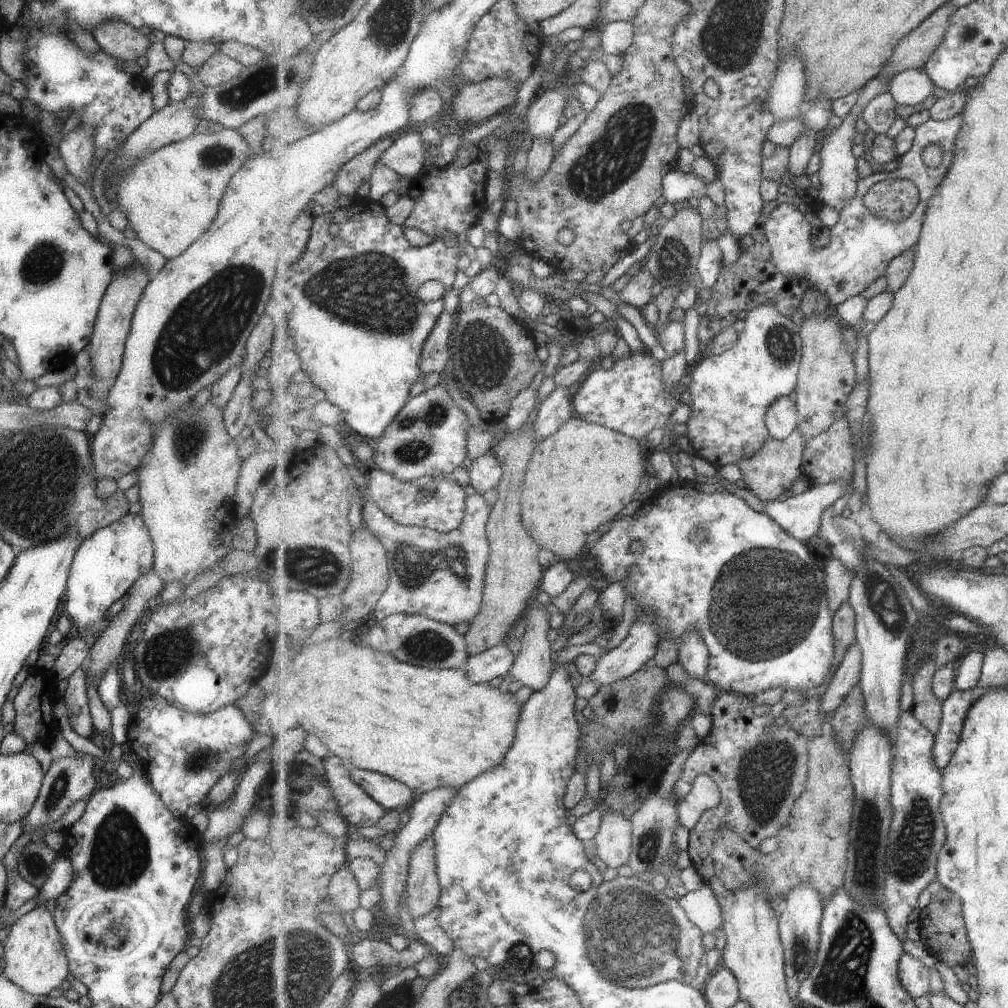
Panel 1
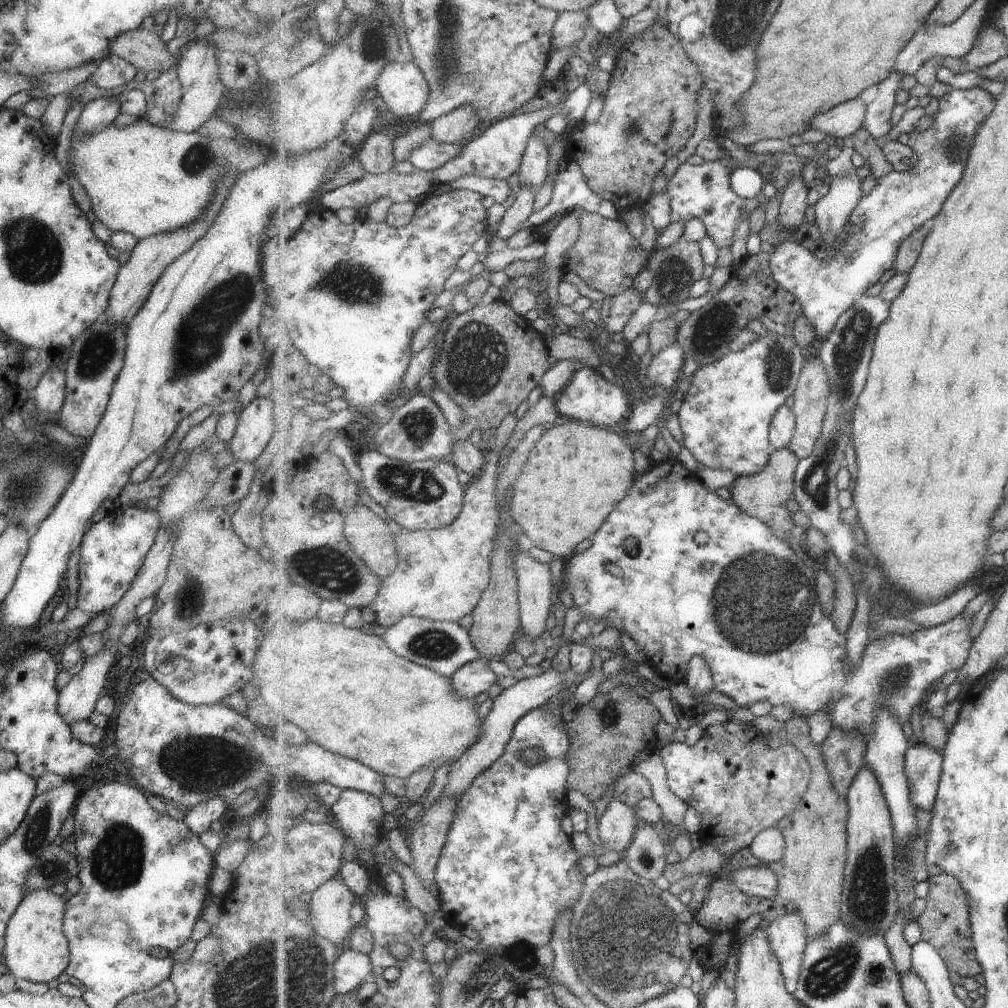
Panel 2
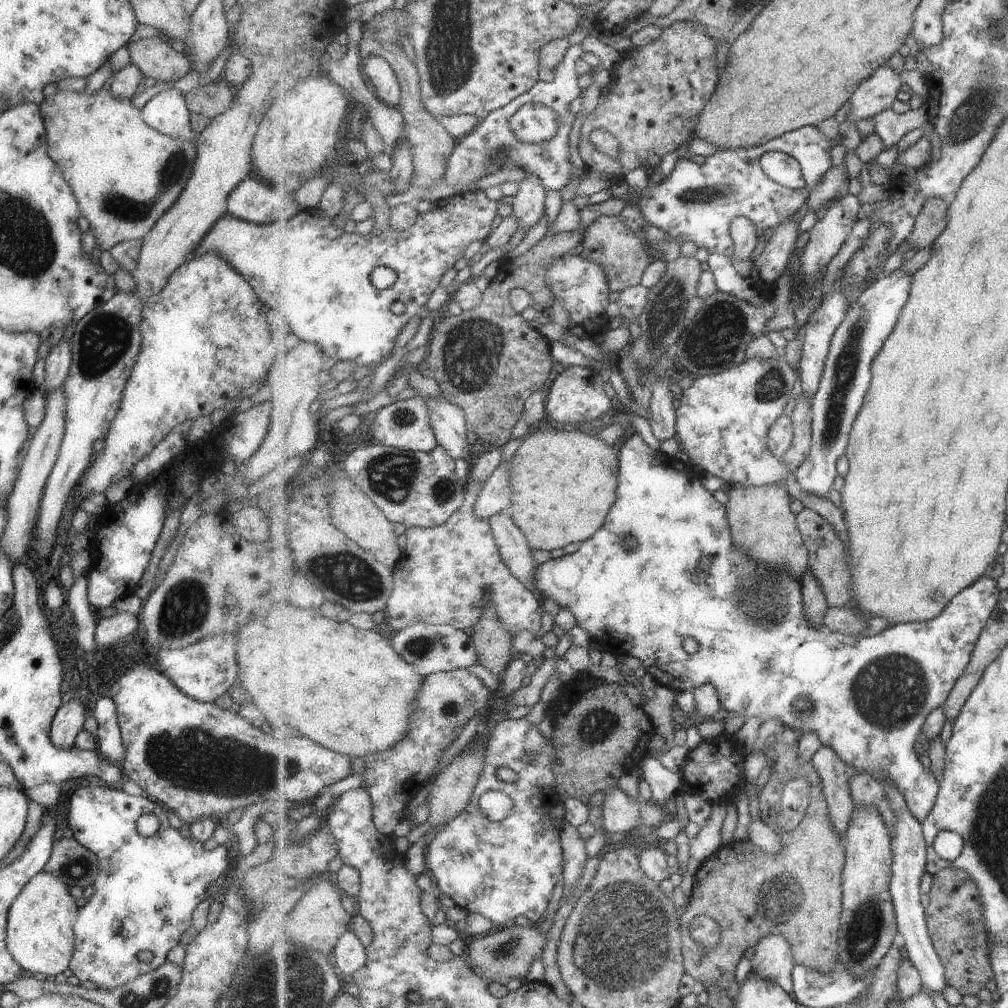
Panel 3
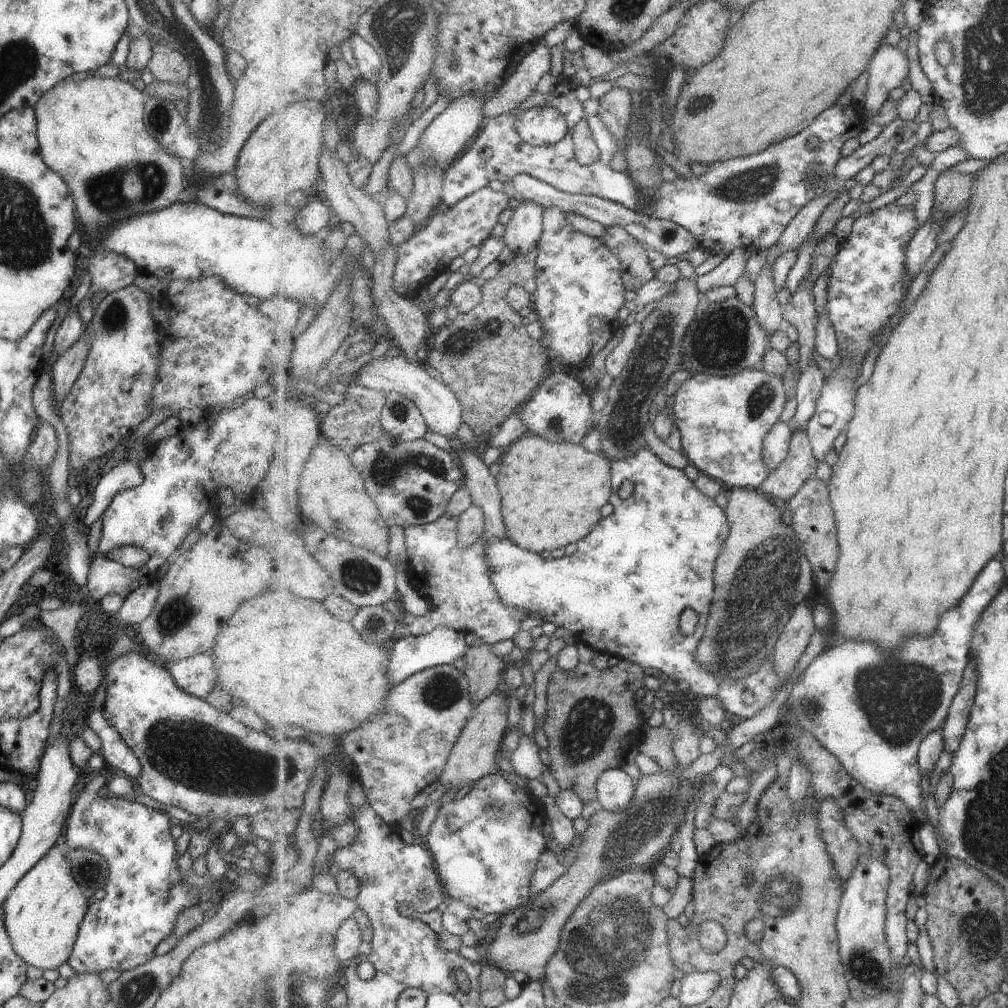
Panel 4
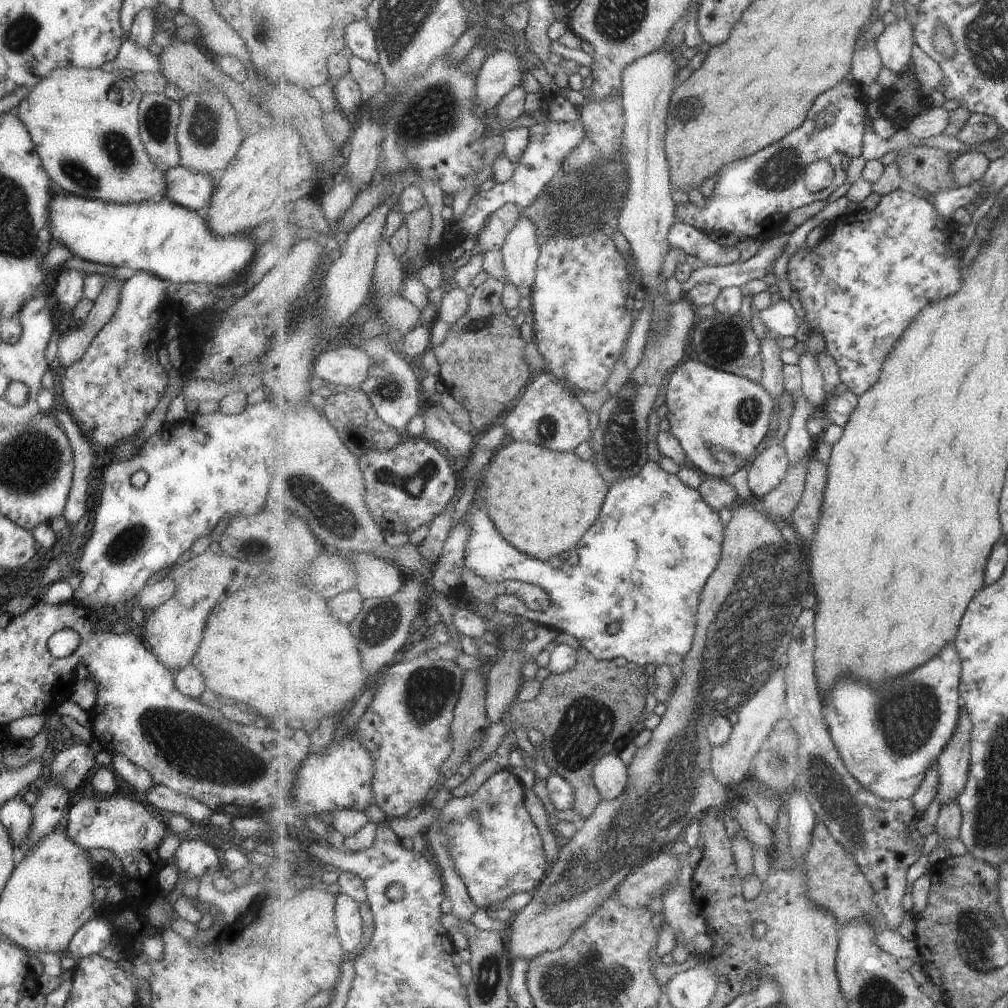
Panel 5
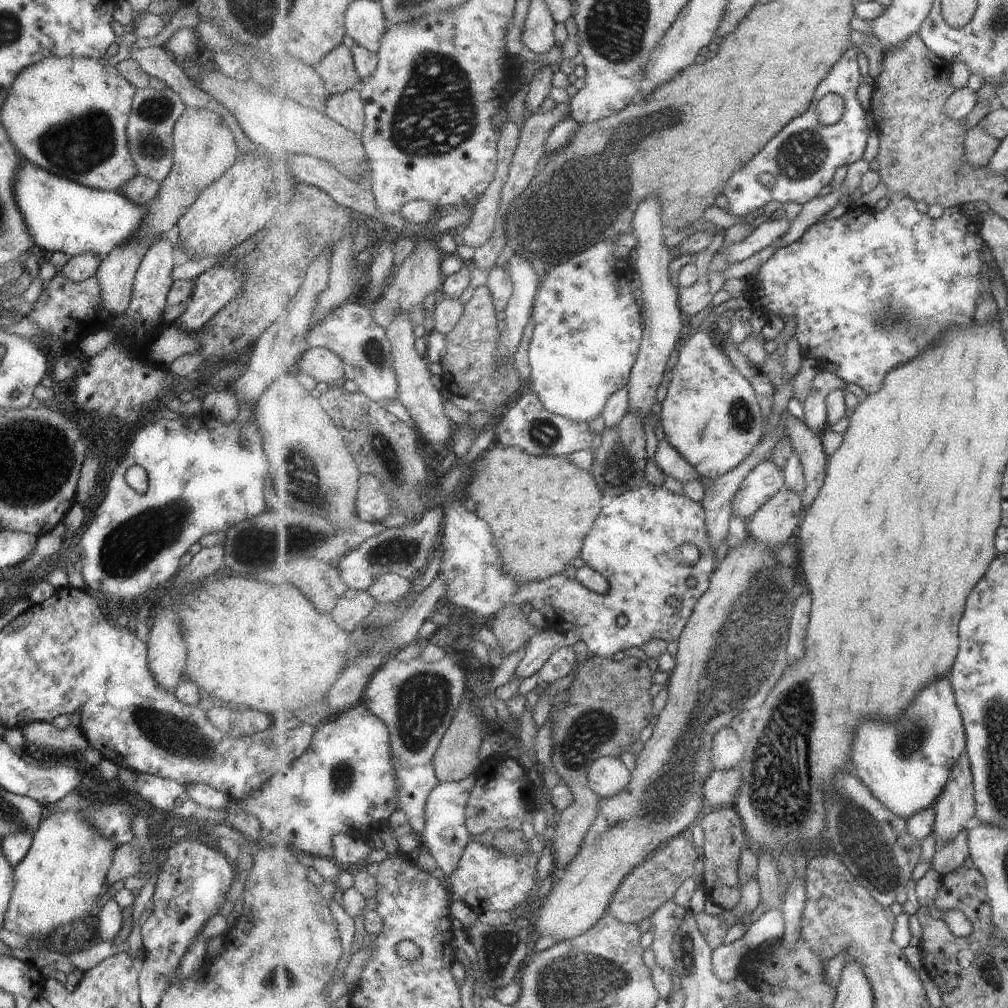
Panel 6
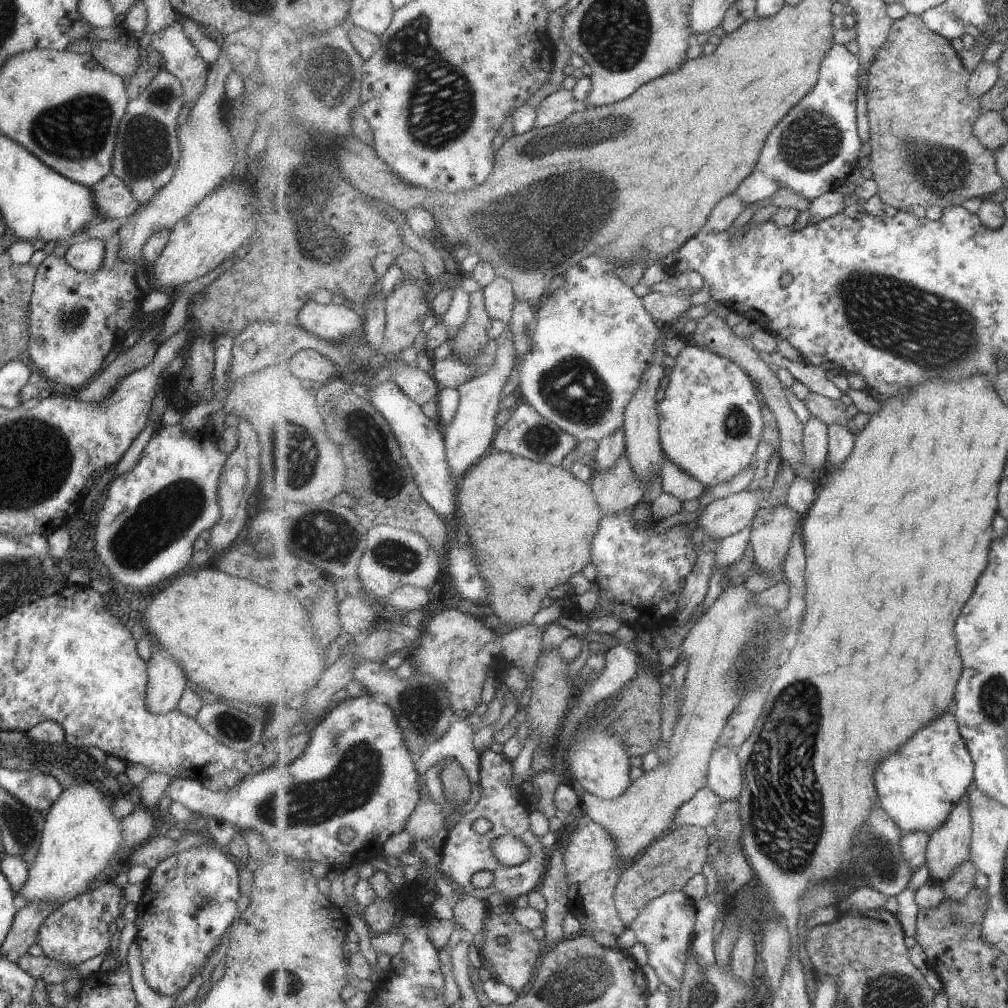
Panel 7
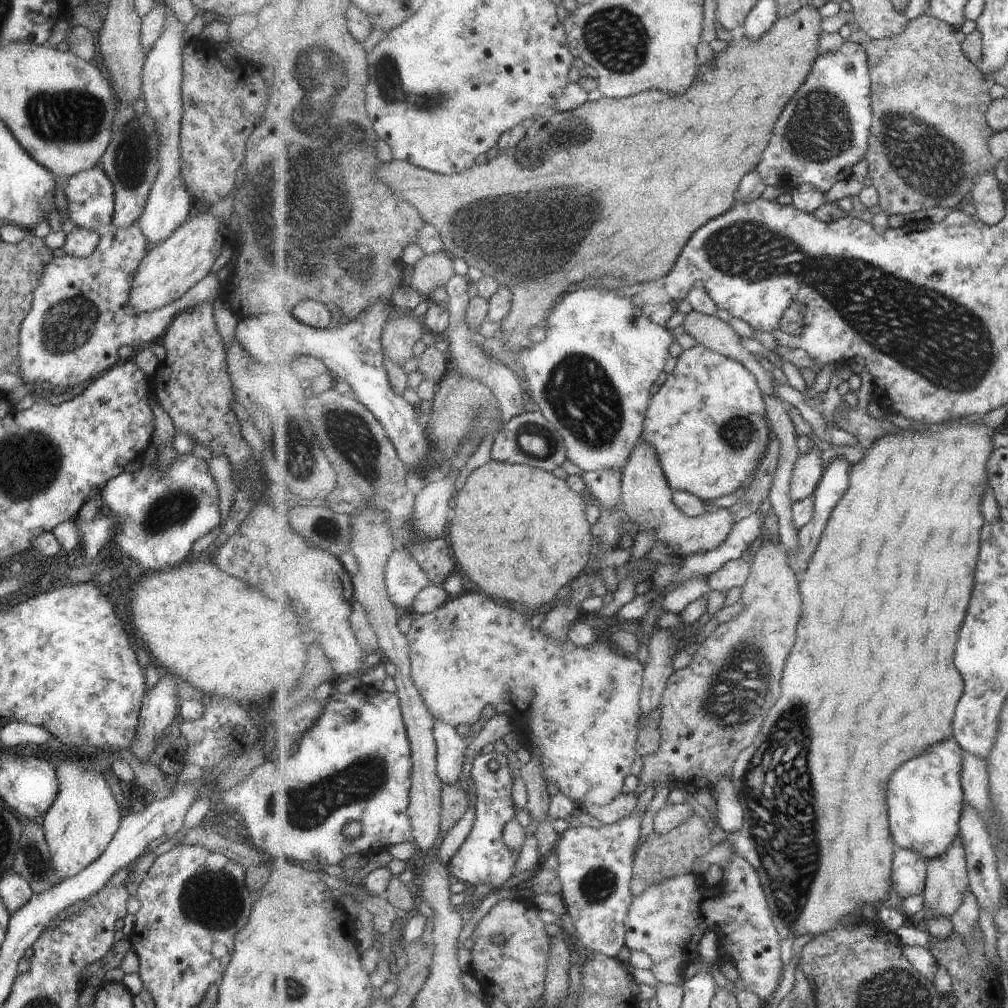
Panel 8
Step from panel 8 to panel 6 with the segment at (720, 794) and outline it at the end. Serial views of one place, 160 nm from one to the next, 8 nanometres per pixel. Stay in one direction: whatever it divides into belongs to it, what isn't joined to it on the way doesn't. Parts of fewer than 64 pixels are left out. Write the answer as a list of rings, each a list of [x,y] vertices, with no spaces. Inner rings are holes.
[[[729,726],[716,732],[712,747],[714,770],[724,773],[739,767],[744,759],[746,747],[733,727]]]

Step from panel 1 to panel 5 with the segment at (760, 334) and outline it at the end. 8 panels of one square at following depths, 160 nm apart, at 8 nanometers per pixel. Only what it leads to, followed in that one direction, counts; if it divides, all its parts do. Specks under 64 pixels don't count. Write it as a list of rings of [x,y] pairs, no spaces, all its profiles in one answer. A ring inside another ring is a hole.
[[[689,359],[673,370],[665,403],[669,431],[681,443],[688,460],[715,478],[733,476],[757,458],[759,444],[770,431],[770,420],[777,415],[777,401],[762,384],[697,359]]]

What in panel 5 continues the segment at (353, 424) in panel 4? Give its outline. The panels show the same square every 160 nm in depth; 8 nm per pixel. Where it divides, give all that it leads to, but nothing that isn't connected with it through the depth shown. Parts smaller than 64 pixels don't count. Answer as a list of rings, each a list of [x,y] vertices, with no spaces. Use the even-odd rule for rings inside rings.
[[[347,388],[342,393],[333,392],[325,402],[324,415],[342,436],[347,448],[358,458],[365,456],[369,450],[393,450],[407,437],[380,419],[371,399],[359,388]]]

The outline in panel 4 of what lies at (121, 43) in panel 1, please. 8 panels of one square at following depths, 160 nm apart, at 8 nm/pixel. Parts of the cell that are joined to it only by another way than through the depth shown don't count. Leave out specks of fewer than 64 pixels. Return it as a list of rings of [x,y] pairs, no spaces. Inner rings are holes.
[[[156,40],[151,44],[151,56],[146,69],[153,79],[167,83],[186,83],[189,77],[189,64],[185,58],[167,45],[161,46]]]

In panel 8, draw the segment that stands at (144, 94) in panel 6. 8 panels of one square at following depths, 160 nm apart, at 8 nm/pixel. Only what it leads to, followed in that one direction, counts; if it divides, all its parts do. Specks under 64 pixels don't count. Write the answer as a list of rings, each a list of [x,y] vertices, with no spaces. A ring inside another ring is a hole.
[[[147,110],[138,118],[133,116],[111,136],[98,165],[113,186],[115,210],[111,225],[129,228],[131,224],[137,223],[159,170],[159,136]]]

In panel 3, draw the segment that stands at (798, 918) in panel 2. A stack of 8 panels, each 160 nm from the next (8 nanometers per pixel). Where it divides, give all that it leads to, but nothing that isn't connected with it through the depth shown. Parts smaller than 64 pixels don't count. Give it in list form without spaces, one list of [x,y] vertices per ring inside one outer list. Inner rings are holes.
[[[769,934],[763,937],[754,949],[754,957],[750,960],[752,972],[765,980],[777,982],[783,990],[792,994],[793,972],[797,962],[791,940],[787,940],[787,936],[781,934]]]

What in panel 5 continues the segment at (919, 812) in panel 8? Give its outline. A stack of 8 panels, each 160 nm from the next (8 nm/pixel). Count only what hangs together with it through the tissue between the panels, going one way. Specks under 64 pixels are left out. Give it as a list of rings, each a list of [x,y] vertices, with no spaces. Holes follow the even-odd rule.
[[[954,643],[947,645],[941,652],[941,654],[933,657],[927,664],[914,670],[911,674],[901,677],[901,680],[895,680],[887,686],[869,688],[867,684],[863,682],[853,682],[849,678],[845,678],[843,682],[836,684],[834,688],[827,694],[823,695],[824,710],[823,714],[830,722],[830,731],[834,738],[837,750],[843,759],[843,762],[847,765],[849,772],[864,786],[867,790],[870,790],[873,794],[876,794],[879,798],[887,799],[890,801],[898,801],[901,799],[912,799],[915,793],[919,790],[919,787],[923,784],[925,775],[930,771],[933,765],[938,764],[939,757],[943,754],[945,747],[950,743],[950,740],[955,734],[956,728],[960,721],[960,714],[963,709],[962,694],[960,690],[962,680],[962,658],[958,653],[958,650]]]

